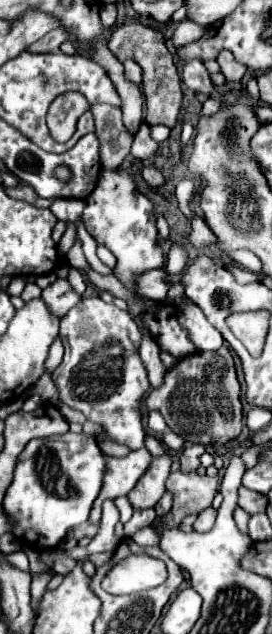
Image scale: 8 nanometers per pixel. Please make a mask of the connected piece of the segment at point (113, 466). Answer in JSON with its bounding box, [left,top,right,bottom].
[88,447,152,521]

